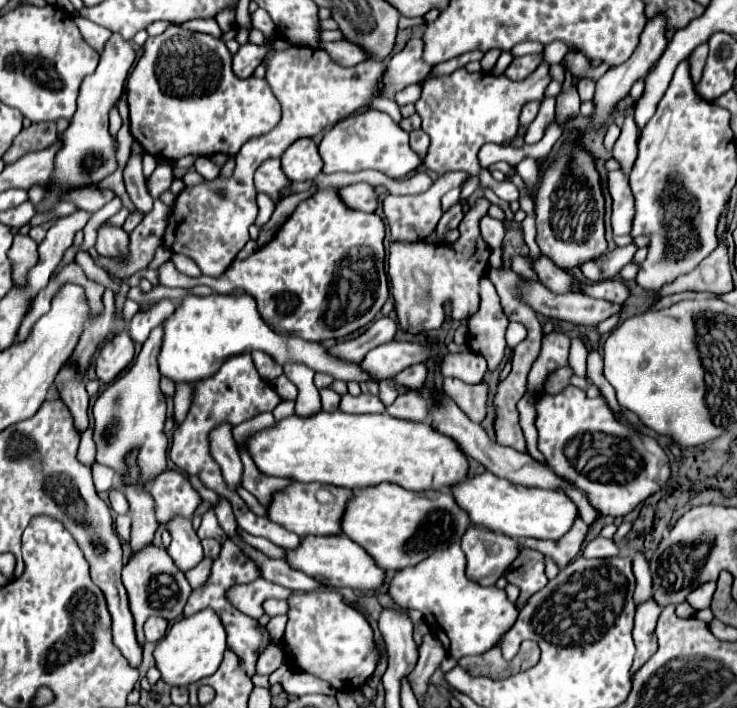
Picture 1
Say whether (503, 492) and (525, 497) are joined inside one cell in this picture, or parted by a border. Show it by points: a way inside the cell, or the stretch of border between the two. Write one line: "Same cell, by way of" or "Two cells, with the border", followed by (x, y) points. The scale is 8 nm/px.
Same cell, by way of (514, 495)

